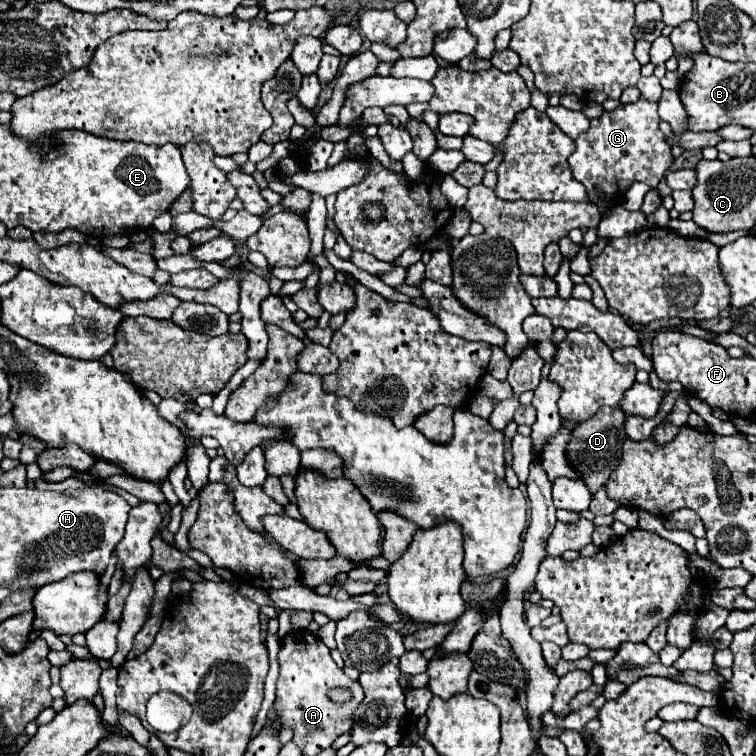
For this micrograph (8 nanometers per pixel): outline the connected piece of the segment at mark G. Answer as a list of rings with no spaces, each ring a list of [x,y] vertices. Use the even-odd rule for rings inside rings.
[[[640,96],[634,104],[620,104],[612,112],[604,110],[602,116],[594,118],[590,128],[582,136],[576,138],[576,142],[574,142],[576,150],[568,156],[568,164],[570,164],[572,176],[580,184],[584,184],[584,188],[588,192],[588,202],[598,204],[598,196],[602,194],[604,200],[608,200],[610,204],[620,204],[624,192],[630,188],[632,182],[644,182],[650,188],[656,188],[660,184],[660,180],[672,166],[674,156],[672,156],[672,146],[666,142],[666,136],[658,128],[660,116],[658,116],[656,108],[658,108],[658,102],[648,102],[644,96]]]

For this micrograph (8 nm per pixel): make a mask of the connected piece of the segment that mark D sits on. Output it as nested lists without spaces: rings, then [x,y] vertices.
[[[602,408],[598,414],[594,414],[590,420],[578,424],[574,428],[574,438],[568,448],[568,456],[572,466],[582,474],[582,480],[594,494],[602,484],[606,484],[608,476],[614,472],[614,468],[620,462],[622,456],[622,444],[628,438],[626,432],[622,430],[626,422],[626,412],[622,408]]]

